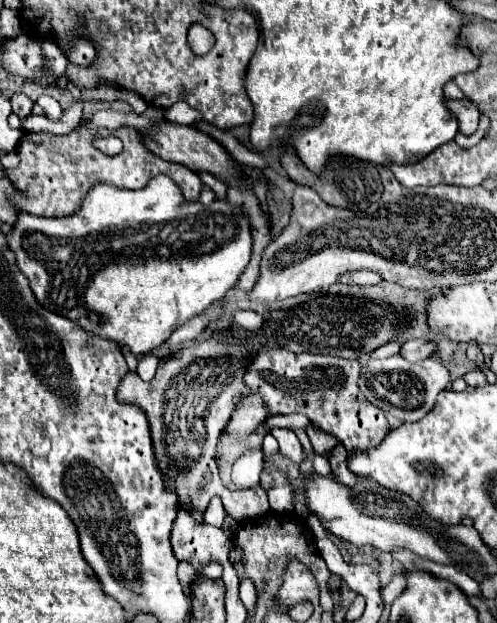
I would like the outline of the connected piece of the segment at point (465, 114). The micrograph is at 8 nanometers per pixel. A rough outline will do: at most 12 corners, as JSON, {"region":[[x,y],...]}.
{"region":[[468,99],[450,101],[460,131],[472,135],[478,129],[478,109]]}

